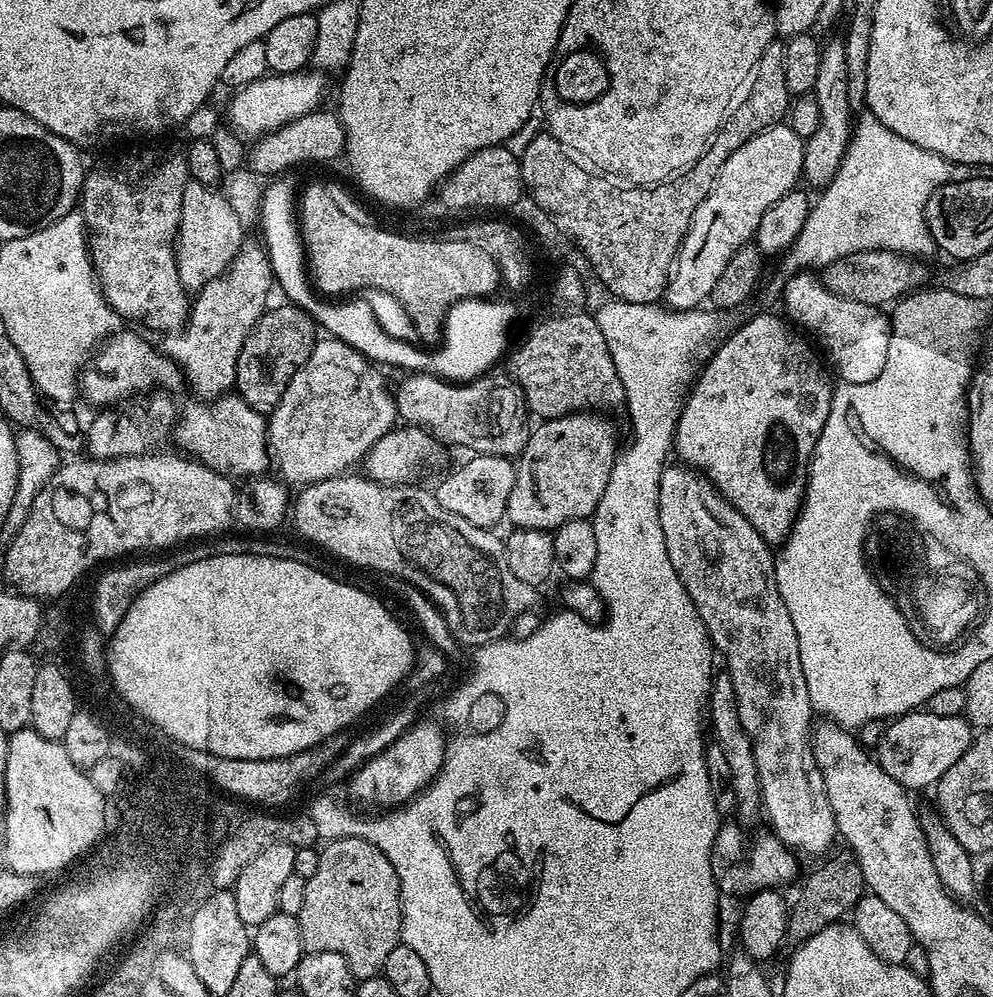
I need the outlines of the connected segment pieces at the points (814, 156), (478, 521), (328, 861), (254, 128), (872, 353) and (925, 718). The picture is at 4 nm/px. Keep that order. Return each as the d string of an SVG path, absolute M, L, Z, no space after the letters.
M836 38L821 47L822 66L818 66L818 82L814 82L811 95L818 102L818 130L806 137L804 142L804 170L805 181L823 190L831 182L839 170L839 166L847 153L851 142L854 109L850 106L850 82L846 74L846 50L843 39Z
M473 455L472 460L456 468L437 488L434 495L442 510L450 510L450 514L458 514L458 518L466 518L466 522L474 522L479 528L495 529L499 520L503 521L508 514L510 490L514 490L516 464L507 456Z
M360 836L327 841L319 849L318 870L309 880L303 881L304 897L300 900L300 925L302 926L302 946L305 953L333 952L342 954L352 967L357 981L381 975L390 950L401 943L400 939L400 883L390 858L370 842Z
M305 70L303 72L282 72L279 74L269 74L261 78L258 82L250 82L250 86L235 89L231 93L232 101L228 104L227 127L231 128L237 136L245 141L252 142L264 135L266 132L273 132L306 114L317 111L324 100L324 80L325 77L316 70Z
M801 272L788 279L782 295L785 315L797 327L806 328L817 336L843 383L865 385L874 381L882 374L889 360L891 317L881 308L834 294L819 277L813 276L813 273Z
M913 710L905 716L897 716L887 725L881 741L874 747L874 759L905 790L931 789L936 781L966 754L972 745L974 729L964 716L941 718L927 710Z

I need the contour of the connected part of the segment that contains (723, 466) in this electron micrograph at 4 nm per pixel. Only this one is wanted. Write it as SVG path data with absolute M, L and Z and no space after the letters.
M764 312L761 316L752 316L733 336L723 337L724 345L708 360L708 365L699 369L686 399L683 401L680 417L676 423L674 437L675 455L680 455L685 465L691 466L704 473L711 480L725 498L758 530L758 534L769 546L779 545L788 539L793 524L796 522L796 514L800 511L800 505L804 503L804 489L808 487L808 463L812 460L814 446L822 434L822 426L830 414L830 402L832 401L833 381L828 381L828 372L824 369L822 361L816 357L816 352L799 336L801 333L795 327L790 326L789 321L783 315L771 316Z

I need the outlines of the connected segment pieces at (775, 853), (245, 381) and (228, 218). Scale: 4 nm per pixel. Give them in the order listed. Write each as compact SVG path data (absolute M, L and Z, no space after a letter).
M732 822L721 823L716 831L716 841L712 847L712 873L716 879L716 887L721 893L729 892L732 896L747 897L763 888L779 889L780 884L788 884L796 876L797 853L788 848L774 834L760 836L752 844L748 852L748 860L744 860L744 832Z
M280 302L277 308L269 307L260 315L239 351L235 391L251 409L268 415L285 392L290 378L305 364L317 339L316 321L301 308L287 302Z
M189 179L186 190L182 190L182 214L180 215L180 225L176 231L176 265L178 266L178 278L184 289L202 289L214 278L223 276L245 239L246 230L239 224L238 217L234 214L234 209L230 206L227 198L224 197L223 191Z

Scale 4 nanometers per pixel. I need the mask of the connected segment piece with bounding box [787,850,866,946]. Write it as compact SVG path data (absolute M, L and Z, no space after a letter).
M843 850L837 856L829 855L825 864L820 864L804 880L800 893L790 904L788 913L787 939L799 946L809 940L818 930L831 924L839 924L851 913L856 903L866 894L866 885L862 866L856 861L851 851Z

